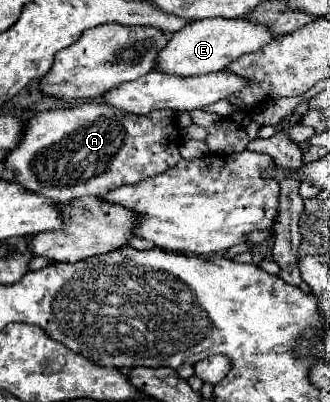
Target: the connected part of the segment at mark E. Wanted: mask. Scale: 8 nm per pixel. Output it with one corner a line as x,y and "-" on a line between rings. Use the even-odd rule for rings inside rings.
214,17
206,21
194,21
186,25
186,29
176,31
168,45
162,49
158,57
158,67
164,73
172,75
202,75
210,71
222,71
230,65
230,61
236,61
238,57
246,53
256,53
262,49
262,45
268,45
274,41
274,33
266,29
266,25
258,25
256,21
246,21
246,19
226,19
226,17

